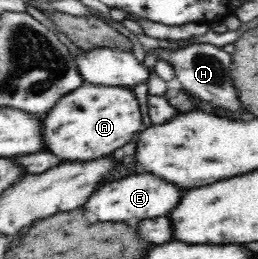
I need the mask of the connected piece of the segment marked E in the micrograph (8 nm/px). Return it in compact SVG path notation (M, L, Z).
M150 173L144 175L132 175L114 183L106 183L98 187L92 195L92 199L84 205L88 213L96 215L98 221L128 221L128 219L154 219L164 217L174 209L182 199L182 193L176 185L158 179Z

